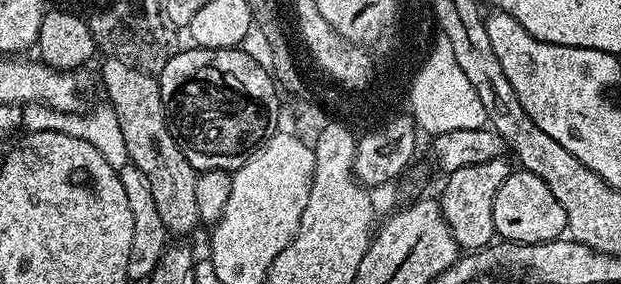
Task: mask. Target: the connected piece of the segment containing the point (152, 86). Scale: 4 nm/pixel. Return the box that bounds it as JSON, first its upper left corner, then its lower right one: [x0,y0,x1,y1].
[101,56,199,234]

